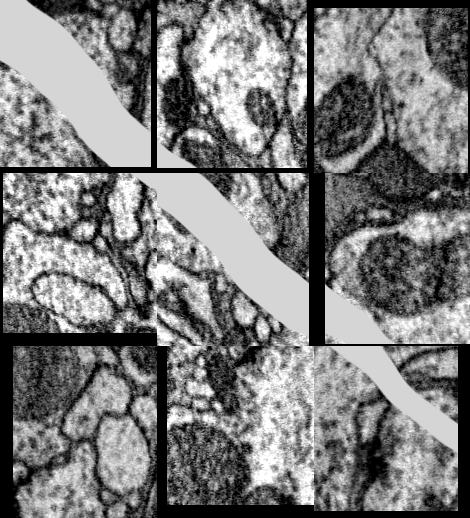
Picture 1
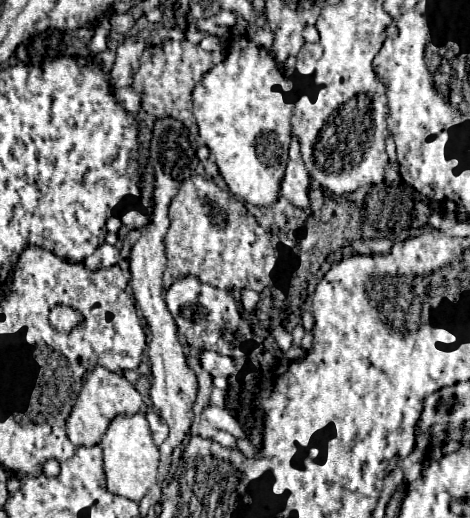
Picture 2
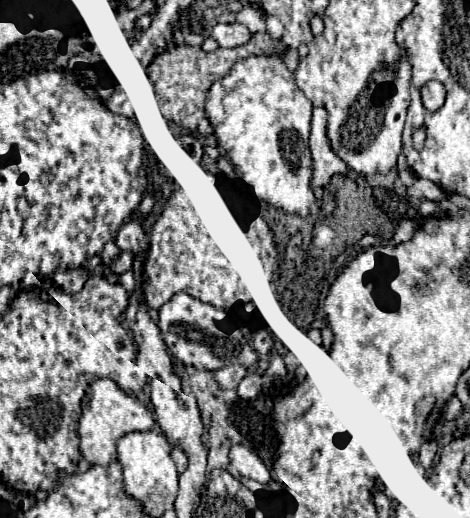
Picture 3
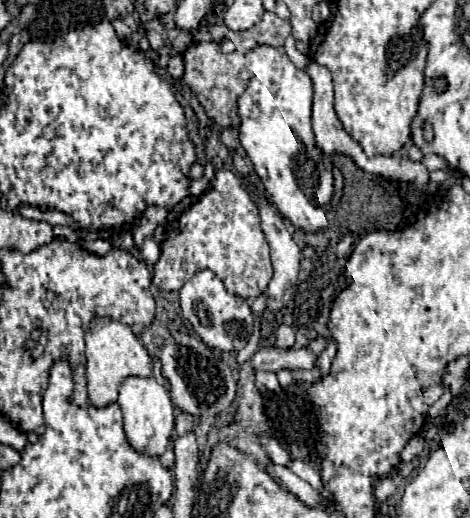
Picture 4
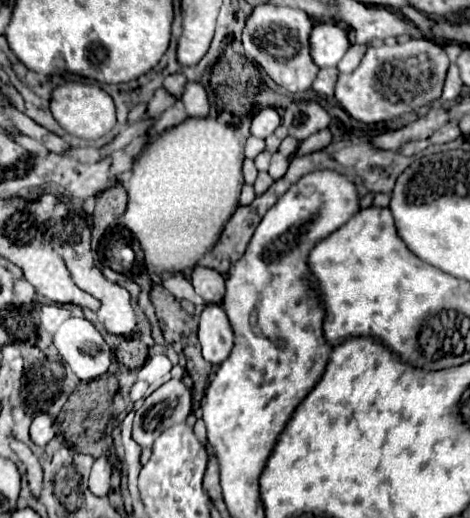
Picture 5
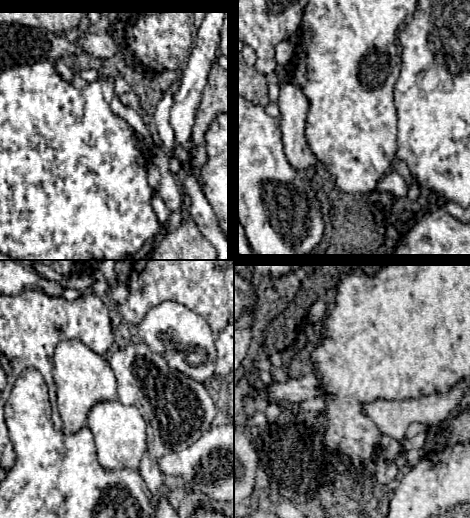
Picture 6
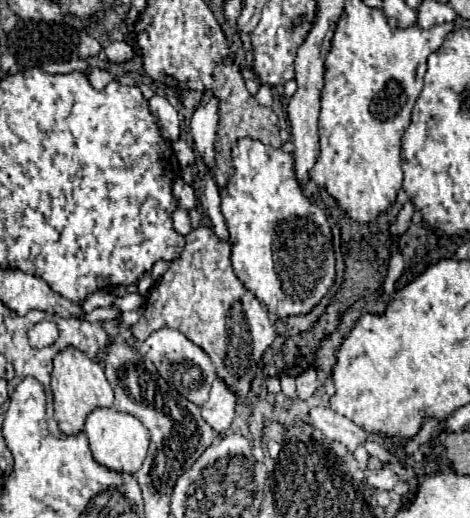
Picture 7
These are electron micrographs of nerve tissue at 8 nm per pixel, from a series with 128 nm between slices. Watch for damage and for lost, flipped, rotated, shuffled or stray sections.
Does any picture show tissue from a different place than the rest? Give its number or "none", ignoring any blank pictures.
5

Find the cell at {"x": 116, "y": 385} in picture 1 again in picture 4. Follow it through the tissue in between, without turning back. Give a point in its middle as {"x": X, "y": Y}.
{"x": 115, "y": 351}

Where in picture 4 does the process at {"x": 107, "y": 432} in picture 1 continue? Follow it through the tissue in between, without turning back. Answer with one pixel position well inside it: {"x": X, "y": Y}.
{"x": 149, "y": 418}

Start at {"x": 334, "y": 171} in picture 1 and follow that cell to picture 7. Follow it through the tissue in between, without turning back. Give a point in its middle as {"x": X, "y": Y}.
{"x": 374, "y": 73}

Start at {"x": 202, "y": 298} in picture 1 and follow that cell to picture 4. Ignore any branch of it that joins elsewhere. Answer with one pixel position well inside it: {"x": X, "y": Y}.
{"x": 224, "y": 321}

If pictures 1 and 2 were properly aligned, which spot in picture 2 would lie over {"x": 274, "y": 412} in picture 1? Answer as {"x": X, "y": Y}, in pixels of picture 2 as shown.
{"x": 287, "y": 430}

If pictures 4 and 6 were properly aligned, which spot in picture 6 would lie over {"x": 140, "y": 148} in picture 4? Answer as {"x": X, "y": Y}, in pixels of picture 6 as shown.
{"x": 90, "y": 192}

